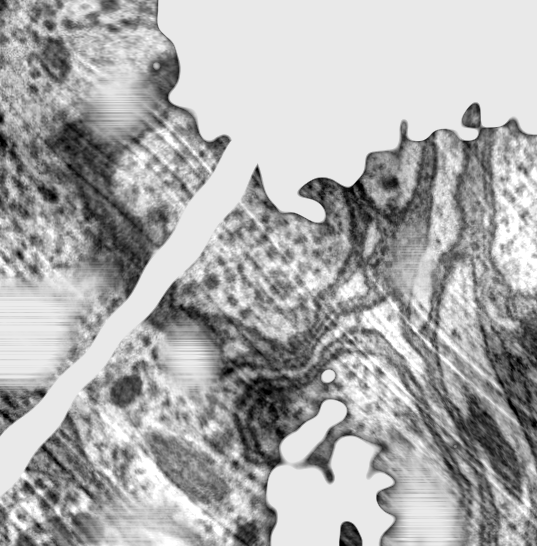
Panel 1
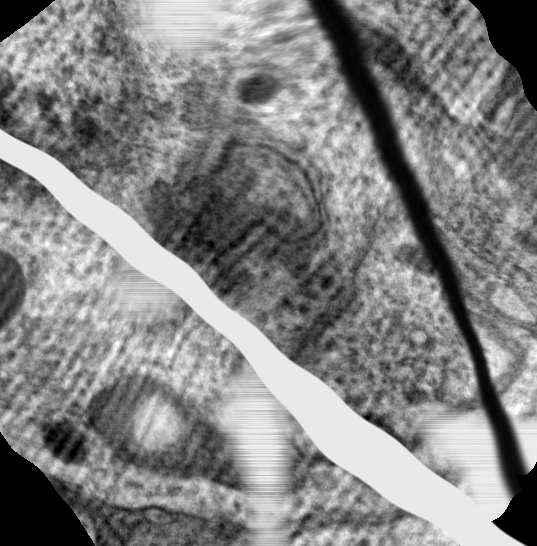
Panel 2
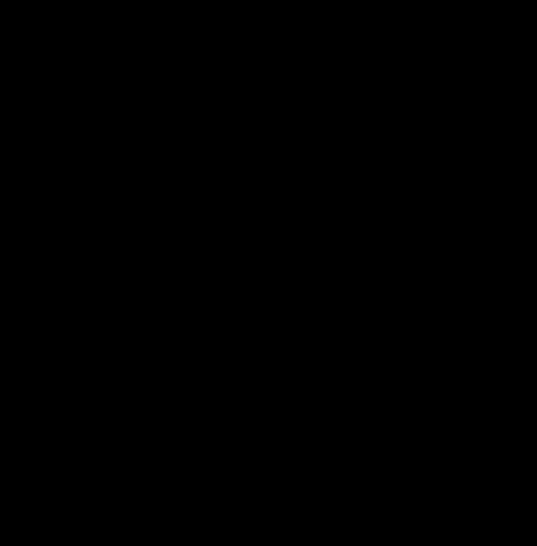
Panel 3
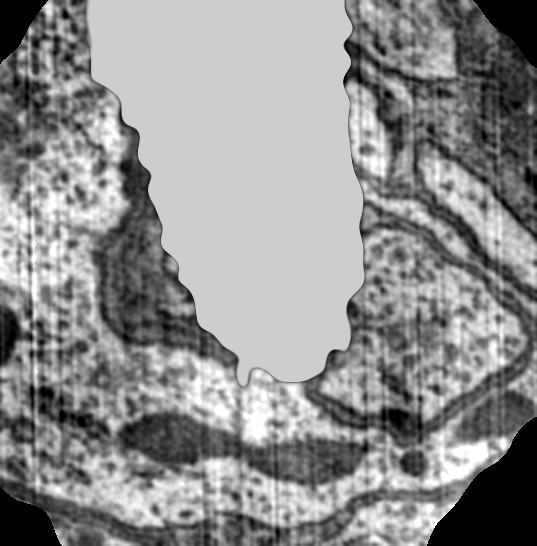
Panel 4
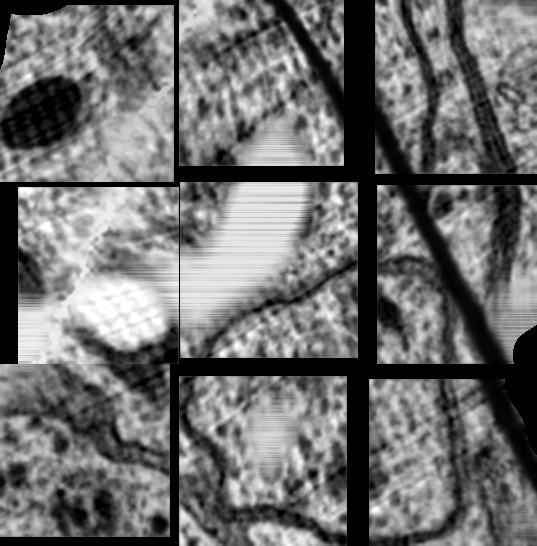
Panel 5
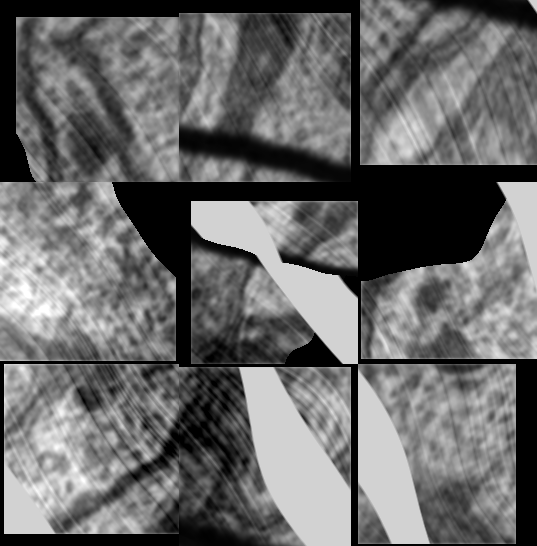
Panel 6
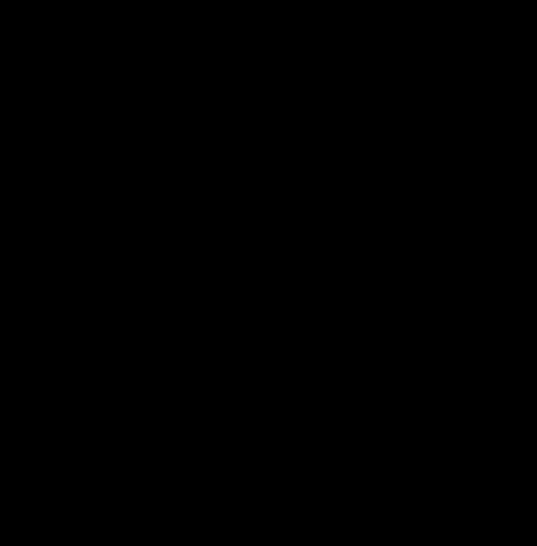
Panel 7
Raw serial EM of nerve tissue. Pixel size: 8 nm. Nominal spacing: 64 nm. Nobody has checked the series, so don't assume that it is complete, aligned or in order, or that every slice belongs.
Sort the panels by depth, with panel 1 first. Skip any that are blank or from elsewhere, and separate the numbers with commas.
1, 4, 6, 2, 5

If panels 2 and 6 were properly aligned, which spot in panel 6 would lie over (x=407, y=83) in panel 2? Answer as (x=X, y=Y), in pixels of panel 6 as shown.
(x=308, y=243)

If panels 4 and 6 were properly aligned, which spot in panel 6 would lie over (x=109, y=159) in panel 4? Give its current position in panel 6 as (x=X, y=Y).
(x=72, y=311)

